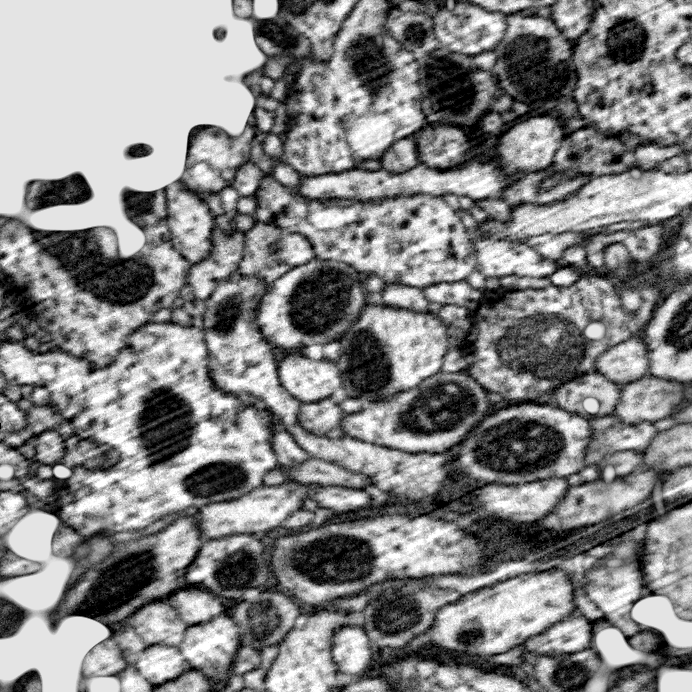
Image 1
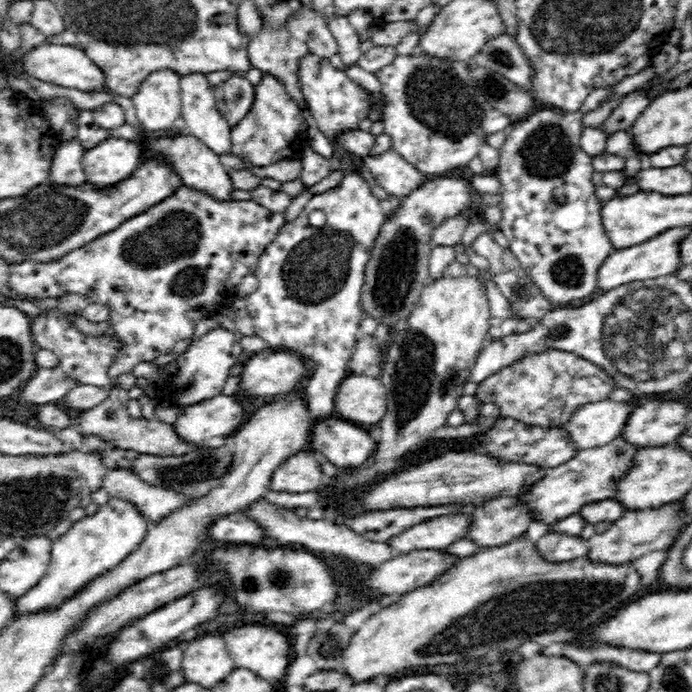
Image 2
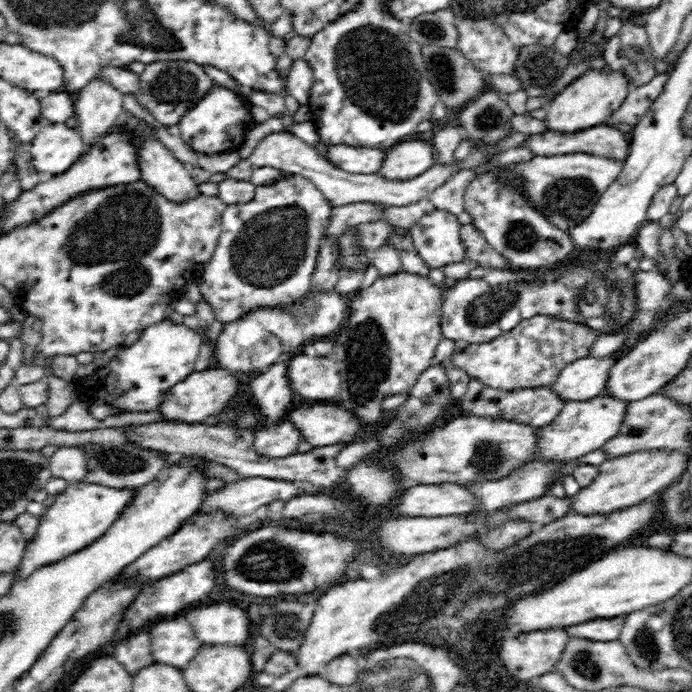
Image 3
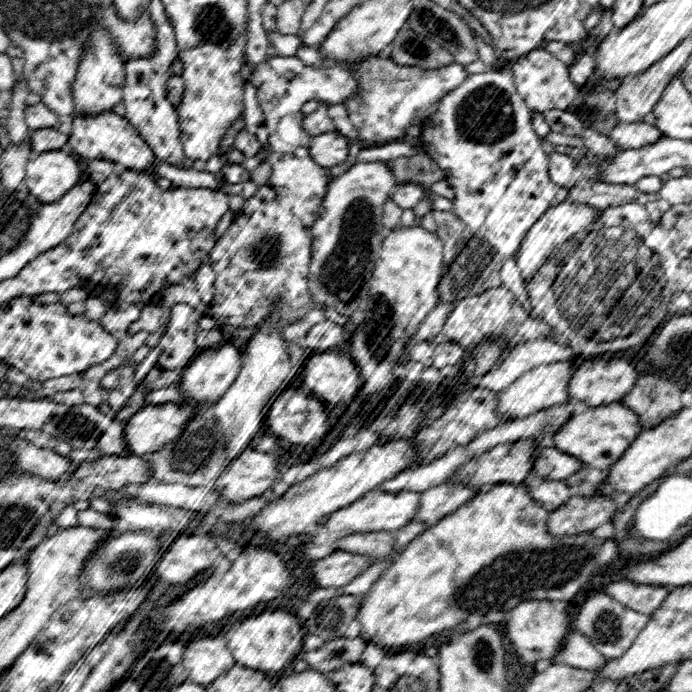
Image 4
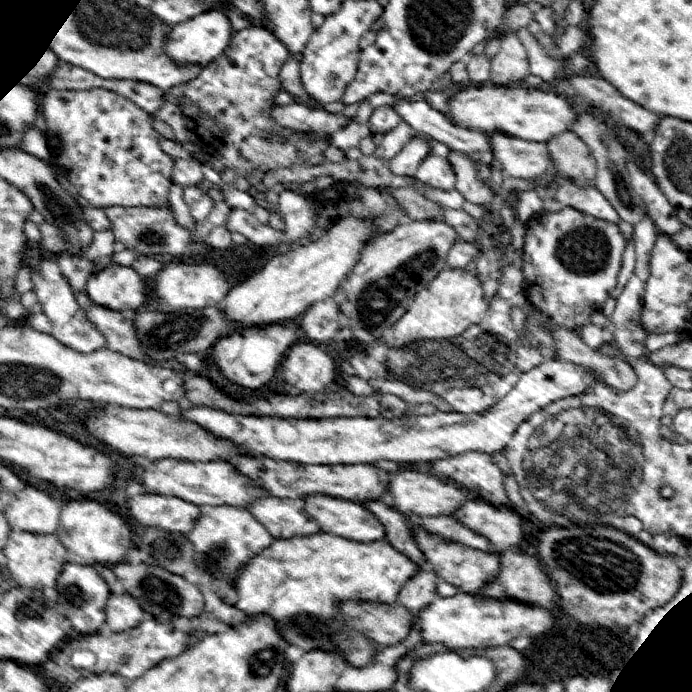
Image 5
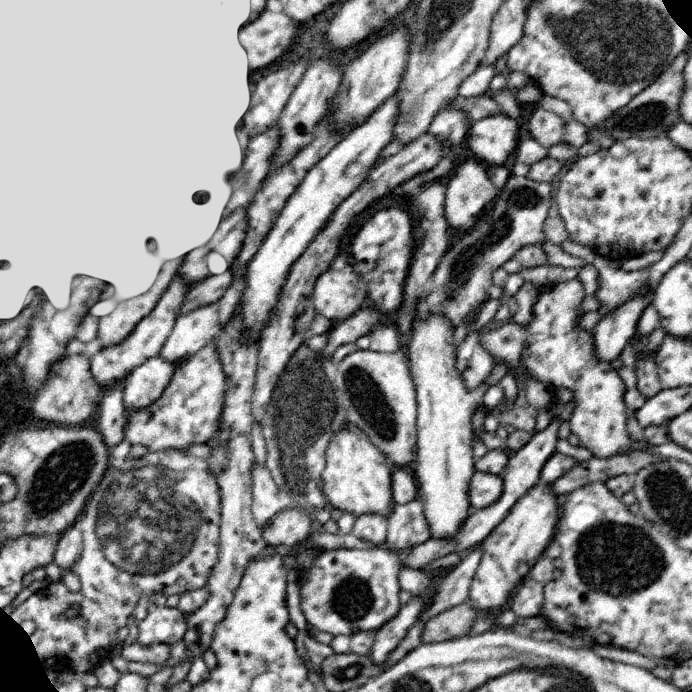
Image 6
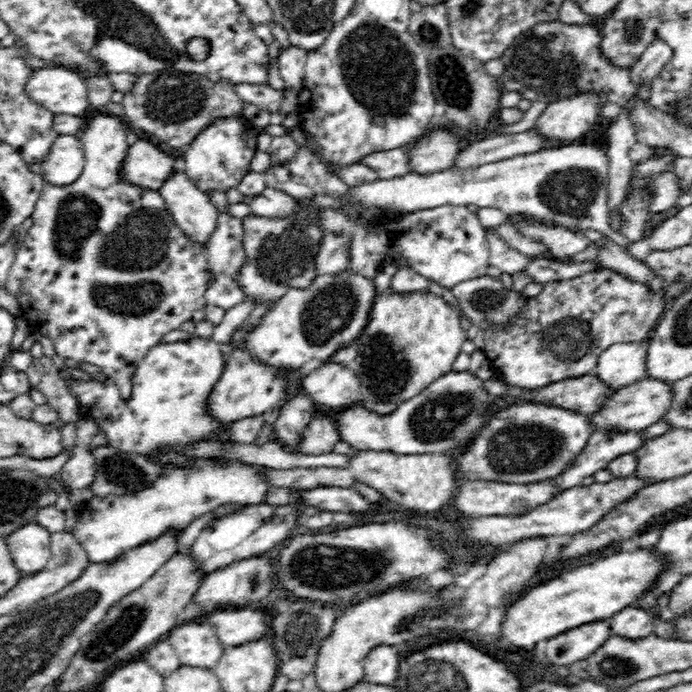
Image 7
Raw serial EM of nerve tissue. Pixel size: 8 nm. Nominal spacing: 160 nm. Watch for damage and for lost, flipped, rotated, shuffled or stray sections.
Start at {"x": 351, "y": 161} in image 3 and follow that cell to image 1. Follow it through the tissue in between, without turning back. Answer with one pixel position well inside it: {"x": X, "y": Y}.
{"x": 402, "y": 156}

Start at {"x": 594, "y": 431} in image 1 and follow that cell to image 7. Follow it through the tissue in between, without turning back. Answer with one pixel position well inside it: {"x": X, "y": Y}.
{"x": 602, "y": 448}

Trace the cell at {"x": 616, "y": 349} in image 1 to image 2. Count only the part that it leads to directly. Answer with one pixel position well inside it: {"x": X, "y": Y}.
{"x": 597, "y": 424}

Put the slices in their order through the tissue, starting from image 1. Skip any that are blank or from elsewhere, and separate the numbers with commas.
1, 7, 3, 2, 4, 5, 6

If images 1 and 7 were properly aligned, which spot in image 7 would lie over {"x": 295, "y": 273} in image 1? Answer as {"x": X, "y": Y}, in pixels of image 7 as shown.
{"x": 309, "y": 280}

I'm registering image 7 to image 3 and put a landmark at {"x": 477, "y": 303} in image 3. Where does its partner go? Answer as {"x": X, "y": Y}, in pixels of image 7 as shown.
{"x": 492, "y": 302}

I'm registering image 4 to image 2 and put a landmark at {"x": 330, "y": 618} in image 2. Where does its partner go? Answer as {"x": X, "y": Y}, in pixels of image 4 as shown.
{"x": 318, "y": 596}

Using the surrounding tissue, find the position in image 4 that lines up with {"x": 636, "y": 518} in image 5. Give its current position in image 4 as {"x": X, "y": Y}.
{"x": 687, "y": 295}

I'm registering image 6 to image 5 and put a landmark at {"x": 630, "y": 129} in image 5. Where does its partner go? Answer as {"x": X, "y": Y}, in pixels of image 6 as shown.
{"x": 437, "y": 691}

